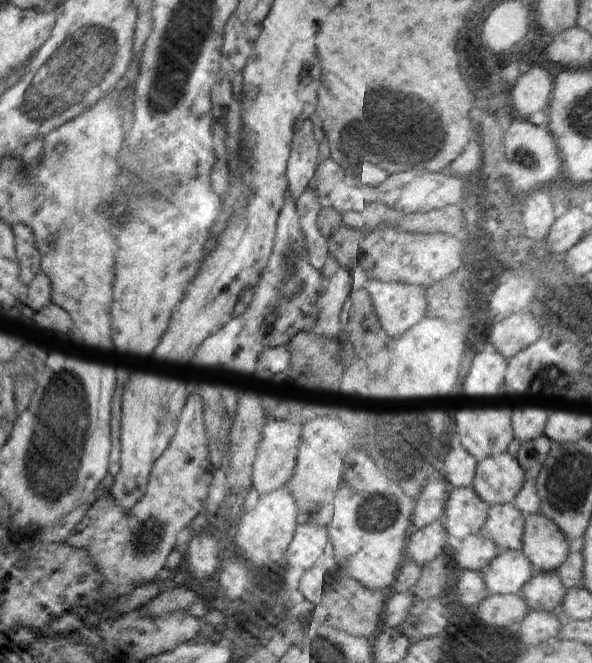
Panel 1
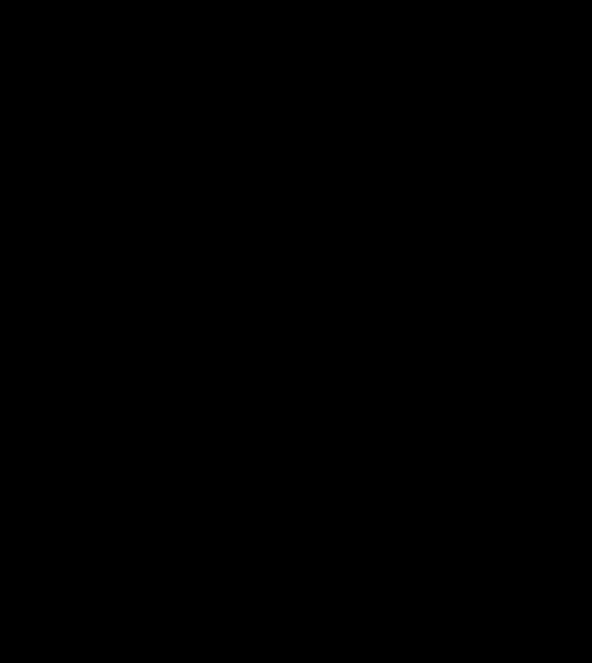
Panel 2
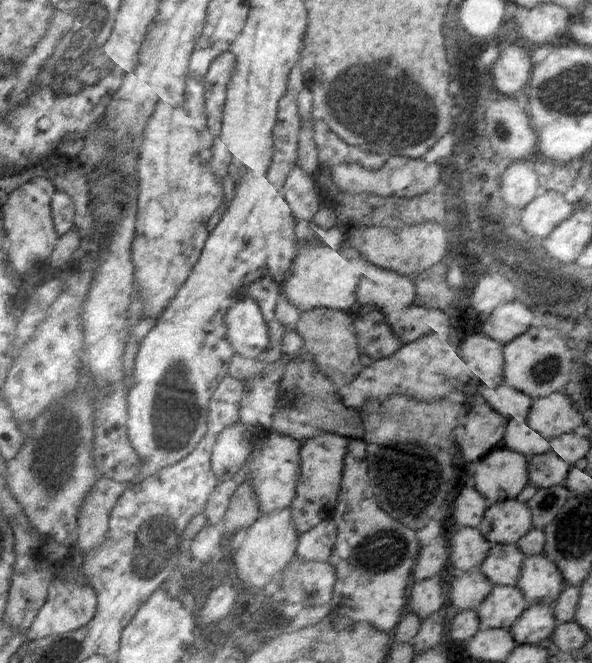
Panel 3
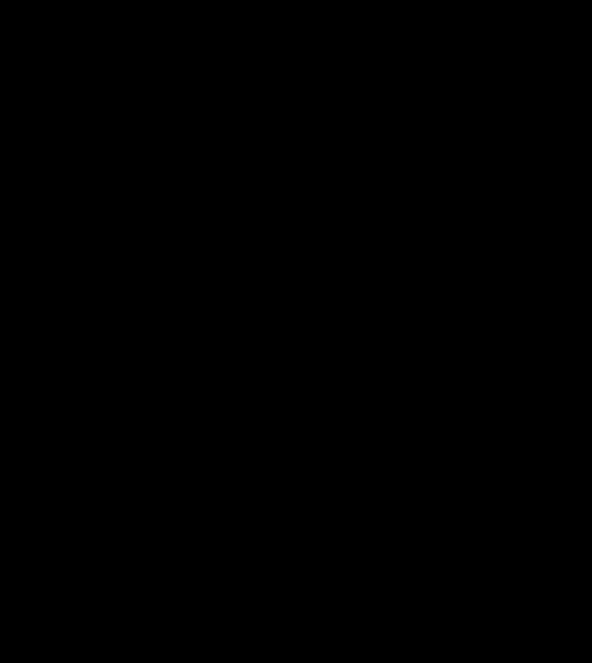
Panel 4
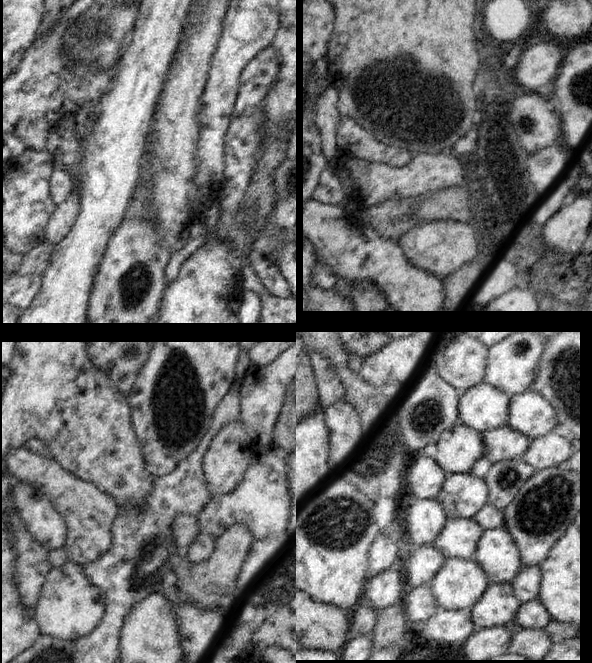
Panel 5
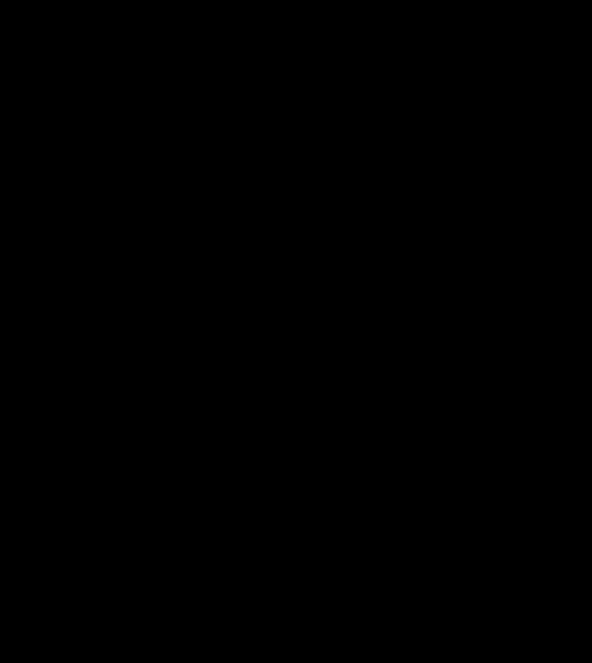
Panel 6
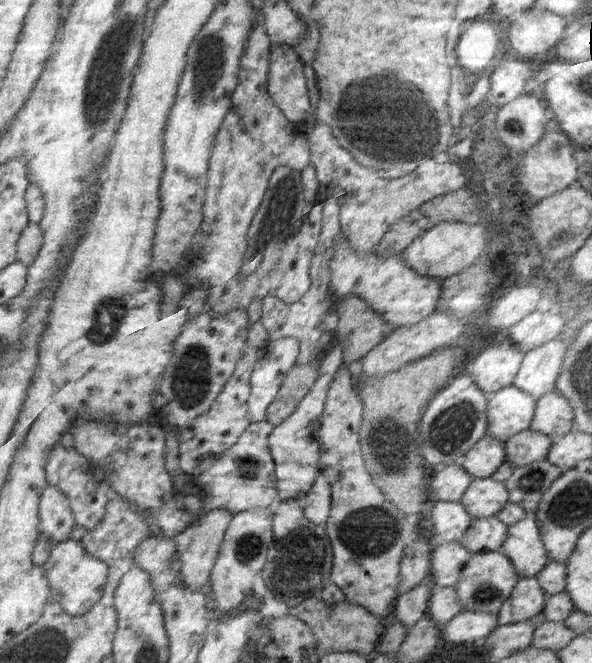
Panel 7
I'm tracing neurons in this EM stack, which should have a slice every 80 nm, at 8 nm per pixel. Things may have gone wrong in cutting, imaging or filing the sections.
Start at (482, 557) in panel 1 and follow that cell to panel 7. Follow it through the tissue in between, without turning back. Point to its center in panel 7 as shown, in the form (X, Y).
(448, 560)

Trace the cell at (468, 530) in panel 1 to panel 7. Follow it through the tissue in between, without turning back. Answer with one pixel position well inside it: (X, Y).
(451, 521)

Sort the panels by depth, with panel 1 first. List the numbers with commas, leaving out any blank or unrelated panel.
1, 3, 5, 7

